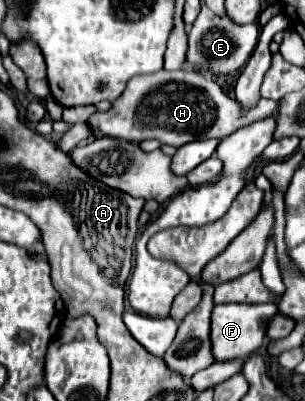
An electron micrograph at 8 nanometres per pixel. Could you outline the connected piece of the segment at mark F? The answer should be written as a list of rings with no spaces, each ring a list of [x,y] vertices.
[[[217,304],[211,316],[211,350],[215,354],[215,362],[249,358],[263,344],[267,322],[273,314],[277,314],[275,304]]]

